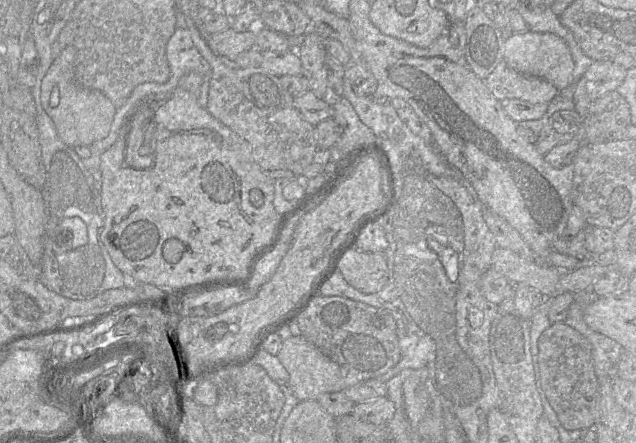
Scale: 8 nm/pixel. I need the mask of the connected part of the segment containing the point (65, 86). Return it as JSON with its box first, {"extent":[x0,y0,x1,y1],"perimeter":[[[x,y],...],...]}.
{"extent":[40,46,117,147],"perimeter":[[[67,46],[55,57],[41,81],[40,100],[65,144],[71,147],[90,146],[109,135],[117,107],[101,91],[86,89],[78,84],[74,72],[75,59],[74,46]]]}

